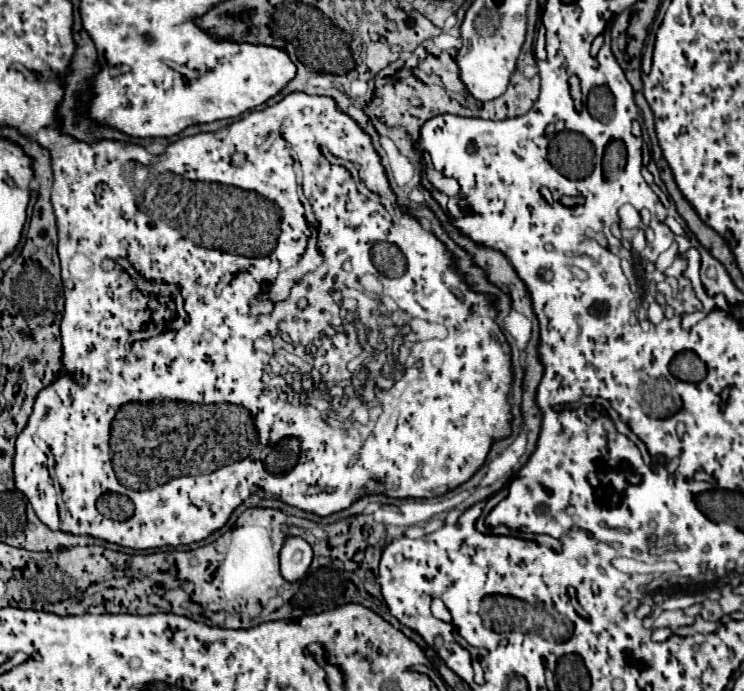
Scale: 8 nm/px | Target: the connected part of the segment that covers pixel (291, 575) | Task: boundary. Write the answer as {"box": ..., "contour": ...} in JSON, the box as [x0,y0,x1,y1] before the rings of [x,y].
{"box":[280,537,312,581],"contour":[[[288,537],[280,551],[280,573],[286,581],[300,581],[312,563],[312,547],[302,537]]]}

